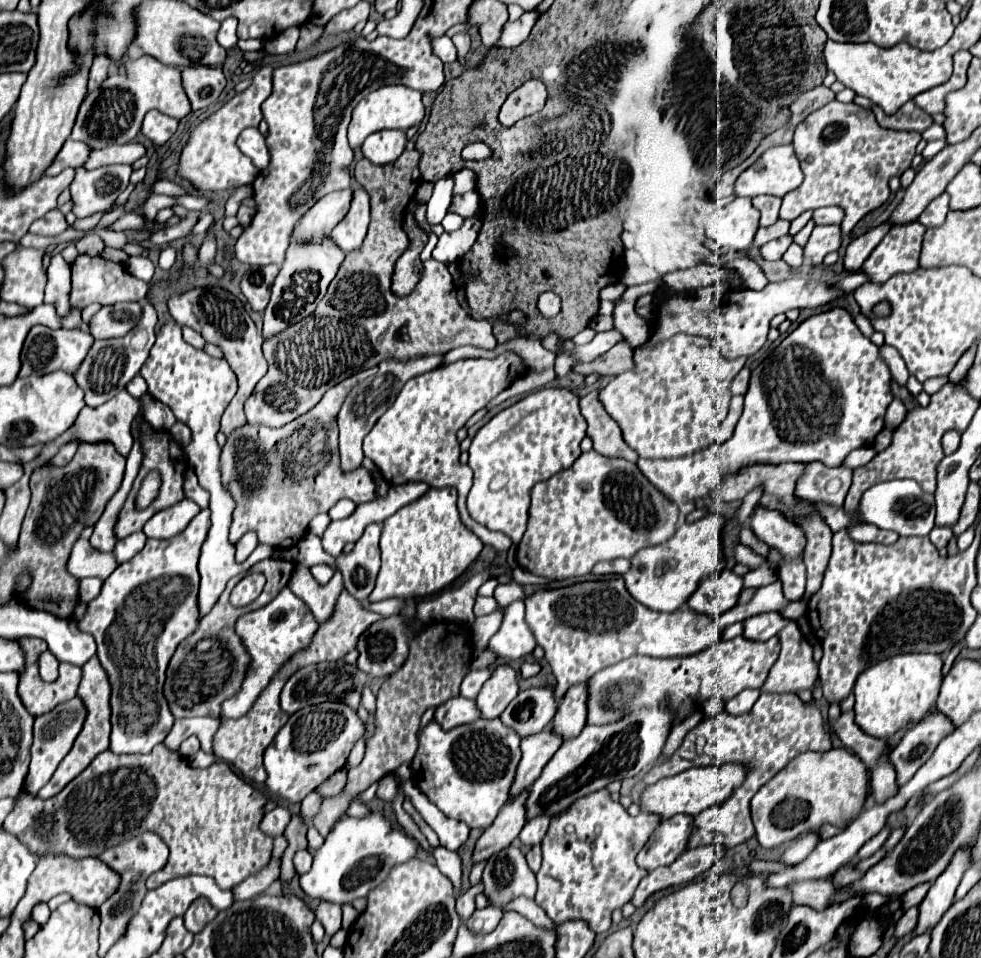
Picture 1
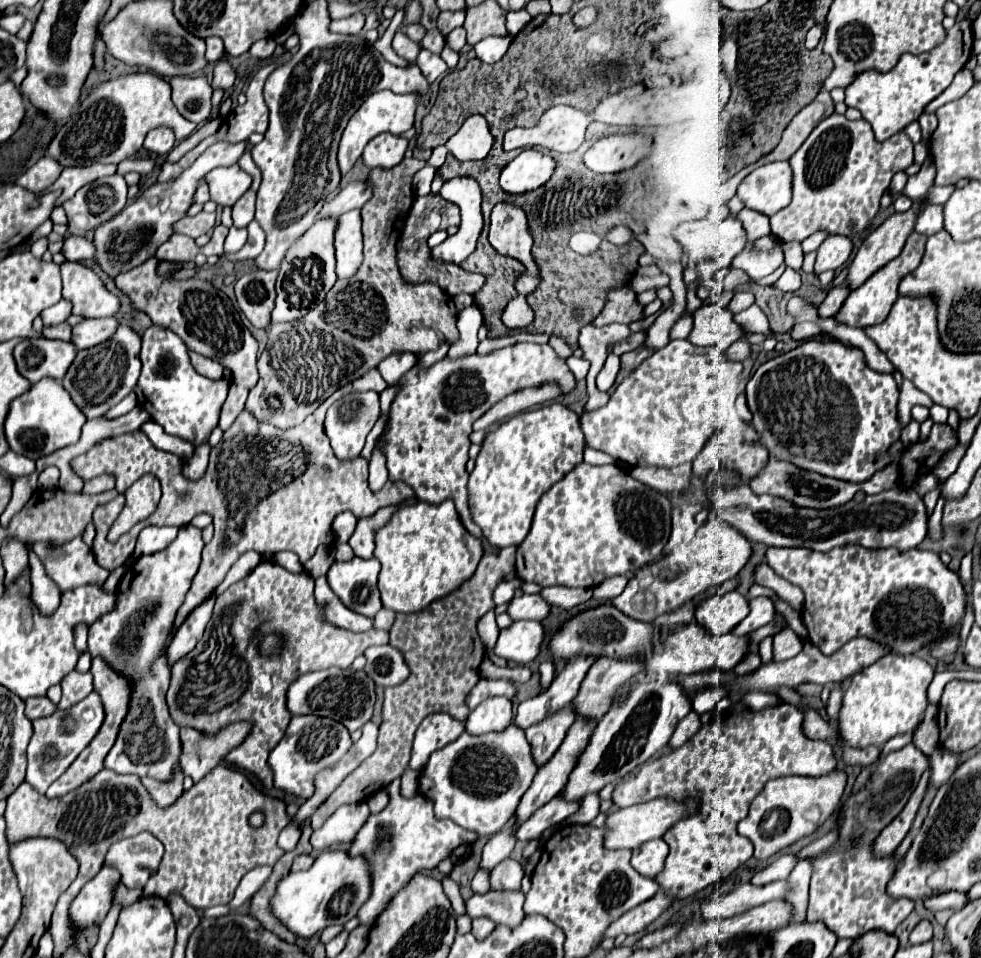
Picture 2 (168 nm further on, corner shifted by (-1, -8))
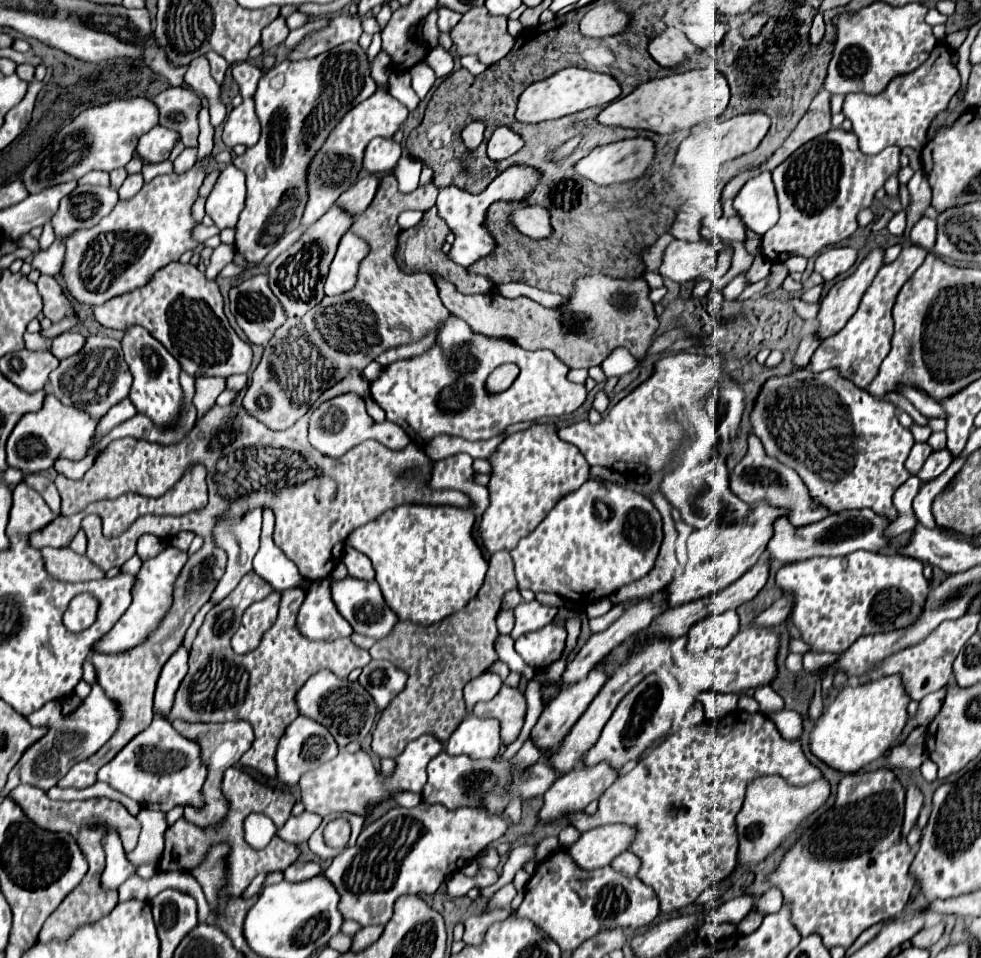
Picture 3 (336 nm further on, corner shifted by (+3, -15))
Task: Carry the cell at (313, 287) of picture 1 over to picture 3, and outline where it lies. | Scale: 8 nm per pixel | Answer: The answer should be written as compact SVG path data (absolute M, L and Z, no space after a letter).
M334 205L314 225L310 225L292 247L288 247L284 253L280 253L274 259L274 263L270 265L270 289L284 305L284 311L288 317L300 317L322 301L328 267L334 259L334 253L342 235L352 227L352 223L354 223L354 217L342 207Z

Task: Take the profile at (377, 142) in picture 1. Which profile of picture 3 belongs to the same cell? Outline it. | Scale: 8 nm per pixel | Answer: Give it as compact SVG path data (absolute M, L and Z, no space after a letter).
M376 137L368 143L366 153L364 153L364 169L374 173L374 175L382 175L382 173L390 173L398 159L400 159L402 147L400 143L396 143L394 139L384 139L384 137Z

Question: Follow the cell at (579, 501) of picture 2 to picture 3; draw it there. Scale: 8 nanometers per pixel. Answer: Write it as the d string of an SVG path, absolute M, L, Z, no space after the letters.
M590 479L572 495L560 499L548 517L512 551L516 565L516 581L520 589L534 593L556 593L558 597L570 599L578 605L610 597L622 585L634 583L654 569L662 543L662 517L652 501L636 491L618 487L616 483L598 483Z

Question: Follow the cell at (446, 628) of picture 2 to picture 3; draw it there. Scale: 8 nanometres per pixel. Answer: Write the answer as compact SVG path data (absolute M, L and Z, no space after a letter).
M498 551L490 557L490 569L482 589L462 611L430 627L400 621L388 639L374 643L370 649L372 659L388 659L408 673L404 691L386 707L372 733L372 751L378 757L394 759L410 741L422 735L436 735L442 743L448 741L466 715L462 699L464 685L486 673L498 661L494 651L494 641L498 637L496 615L500 611L502 597L512 589L518 589L512 557L508 551Z

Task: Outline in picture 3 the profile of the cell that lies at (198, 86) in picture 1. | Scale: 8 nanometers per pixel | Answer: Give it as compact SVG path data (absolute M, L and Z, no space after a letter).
M168 87L158 93L152 103L158 107L160 125L180 133L184 147L198 145L198 113L200 97L188 87Z

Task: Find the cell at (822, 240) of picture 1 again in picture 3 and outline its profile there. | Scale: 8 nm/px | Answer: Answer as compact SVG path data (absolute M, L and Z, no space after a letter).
M830 247L816 257L816 273L824 277L824 281L832 281L840 273L846 273L856 263L858 251L852 247Z

